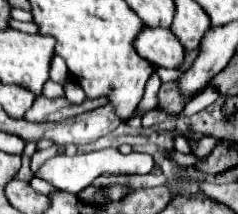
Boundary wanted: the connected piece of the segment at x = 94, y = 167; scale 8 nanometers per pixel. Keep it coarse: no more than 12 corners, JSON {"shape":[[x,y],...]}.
{"shape":[[150,154],[54,156],[34,176],[80,192],[100,174],[148,174]]}

